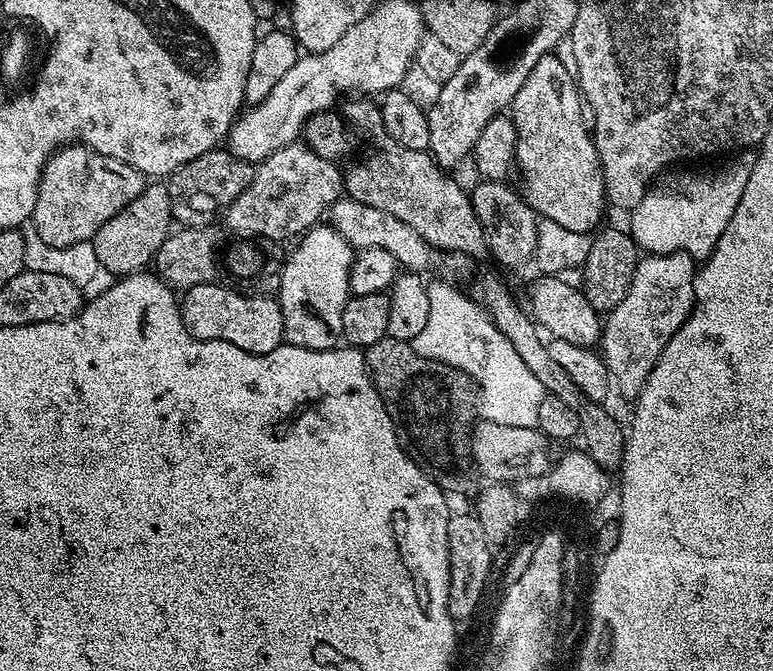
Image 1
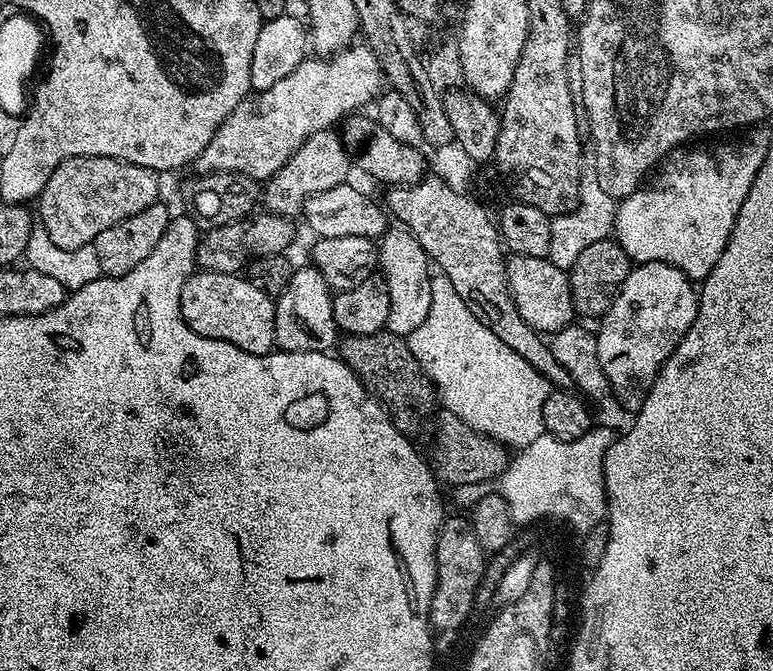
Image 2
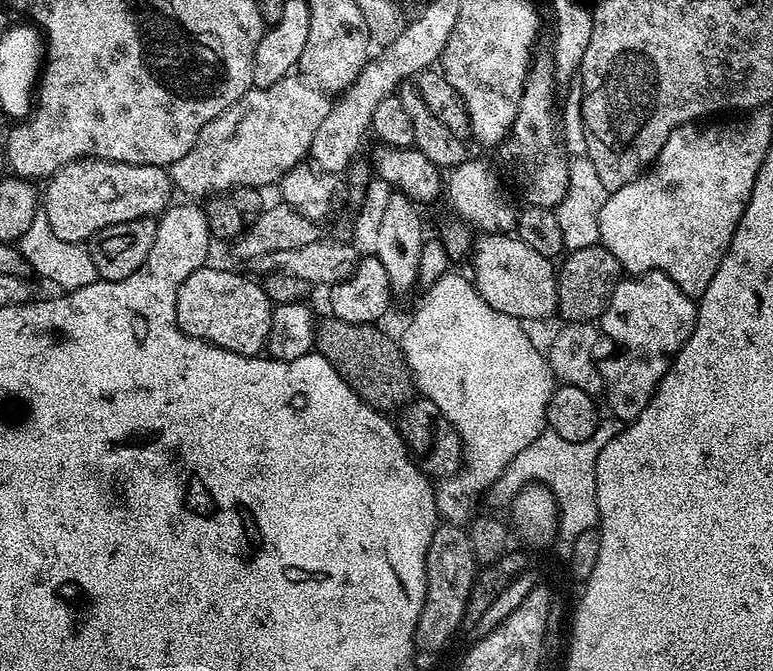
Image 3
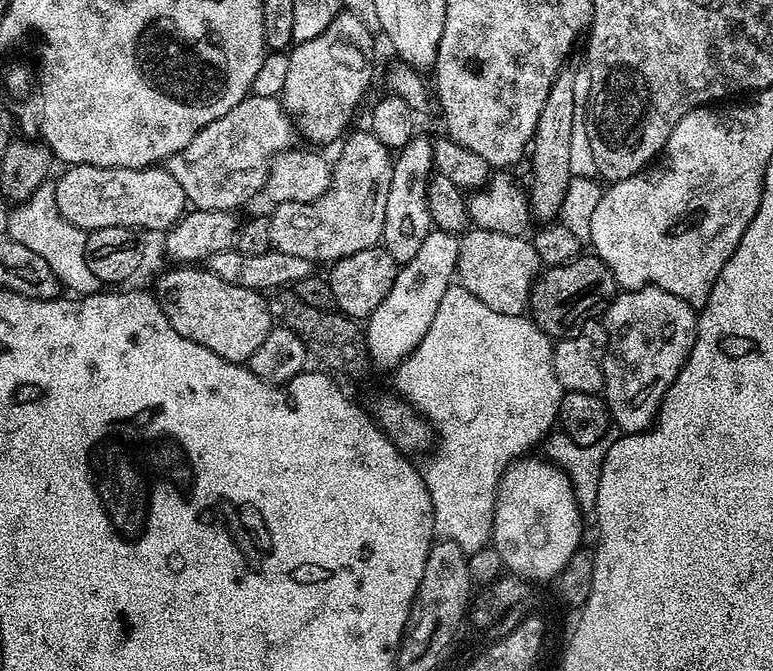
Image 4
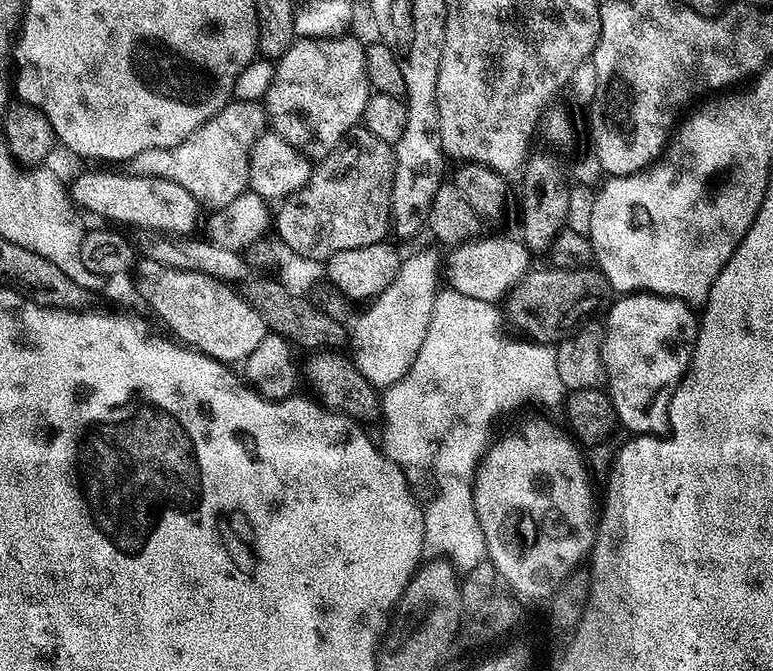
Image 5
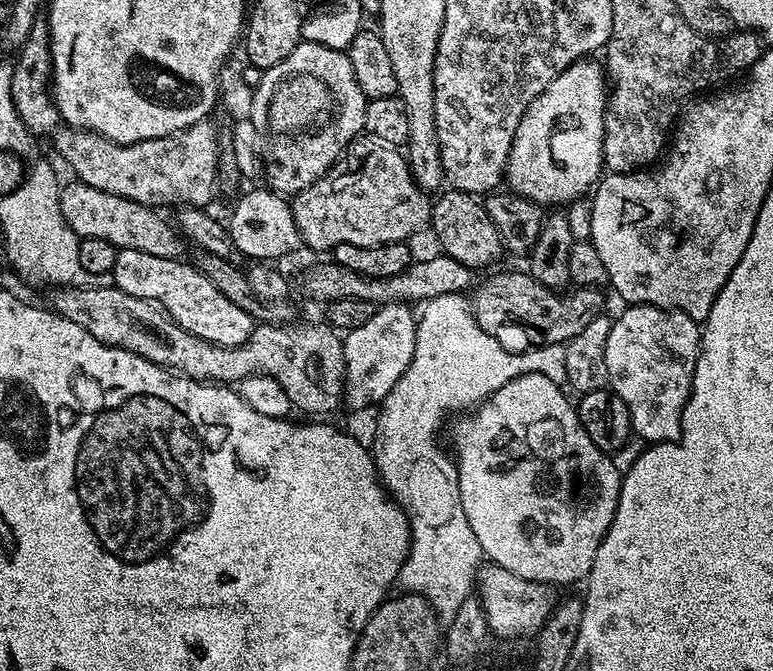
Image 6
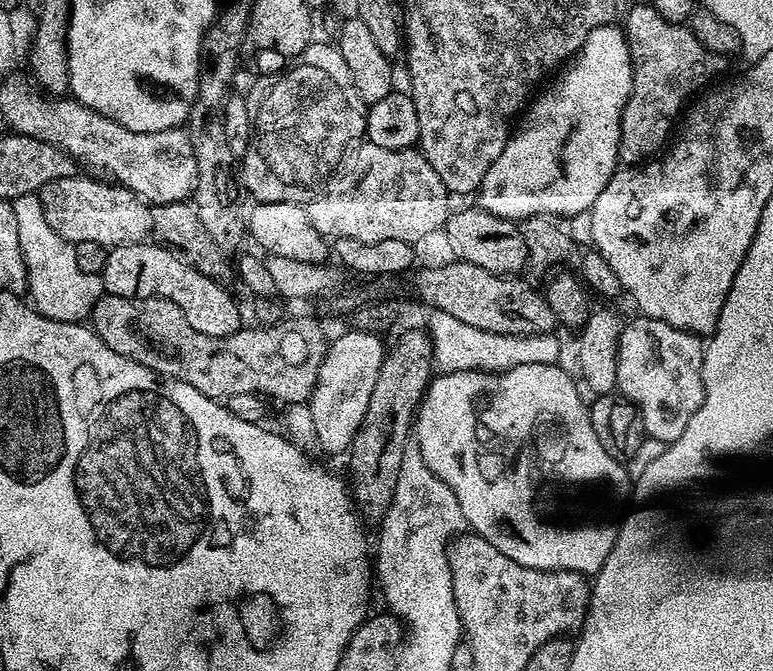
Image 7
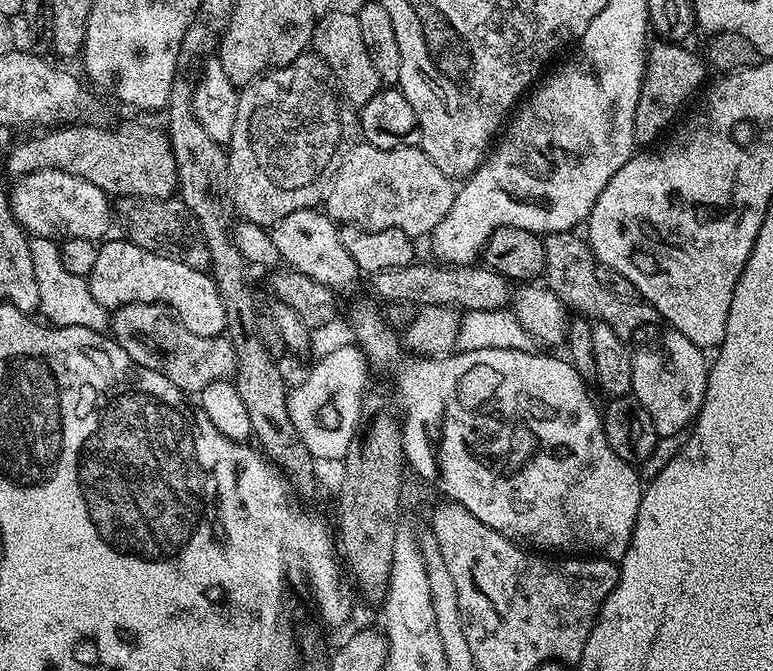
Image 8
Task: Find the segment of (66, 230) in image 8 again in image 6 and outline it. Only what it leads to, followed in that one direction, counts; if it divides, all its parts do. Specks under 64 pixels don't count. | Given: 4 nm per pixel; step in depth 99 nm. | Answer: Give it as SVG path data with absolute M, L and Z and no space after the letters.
M71 182L72 184L65 183L60 190L60 209L62 210L62 218L66 218L66 222L70 226L70 230L74 230L77 236L81 238L106 238L106 242L110 242L114 245L118 250L122 248L129 248L130 250L142 250L146 254L154 254L158 258L170 258L171 260L179 260L185 254L184 246L186 246L186 240L183 235L171 223L167 224L166 221L163 220L162 217L159 216L159 211L153 210L147 204L139 204L138 202L134 202L133 200L126 199L125 196L115 196L114 194L107 192L106 190L100 190L95 188L94 186L90 186L89 184L82 184L79 182Z

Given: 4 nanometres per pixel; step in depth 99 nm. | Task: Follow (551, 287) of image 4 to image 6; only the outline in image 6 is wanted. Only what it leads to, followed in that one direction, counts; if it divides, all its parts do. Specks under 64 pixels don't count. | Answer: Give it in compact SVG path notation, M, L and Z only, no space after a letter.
M524 270L496 272L479 284L480 281L470 296L470 307L478 326L497 330L503 324L513 324L514 327L521 328L536 346L567 344L570 338L574 338L574 334L582 334L582 330L586 330L586 326L590 326L590 322L605 309L601 289L579 286L571 290L547 288Z

